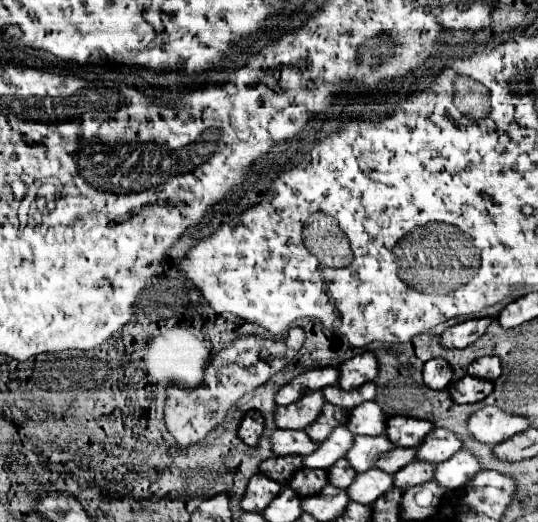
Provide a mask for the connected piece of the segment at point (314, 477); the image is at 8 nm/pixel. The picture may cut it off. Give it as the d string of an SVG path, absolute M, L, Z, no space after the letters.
M311 468L297 470L297 474L293 474L293 478L291 478L291 482L287 482L287 486L291 486L297 492L297 496L301 496L301 498L317 494L325 484L327 484L327 472L311 470Z

